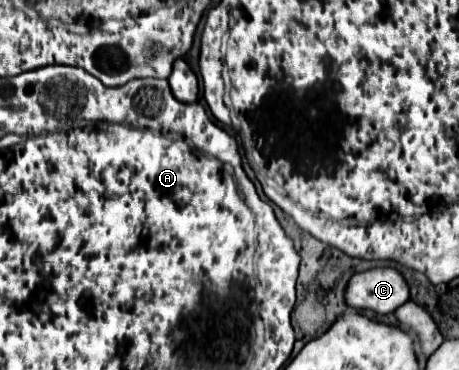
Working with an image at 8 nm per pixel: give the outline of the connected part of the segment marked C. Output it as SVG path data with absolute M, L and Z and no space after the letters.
M394 268L366 270L350 278L344 302L356 310L390 314L408 302L408 284Z

